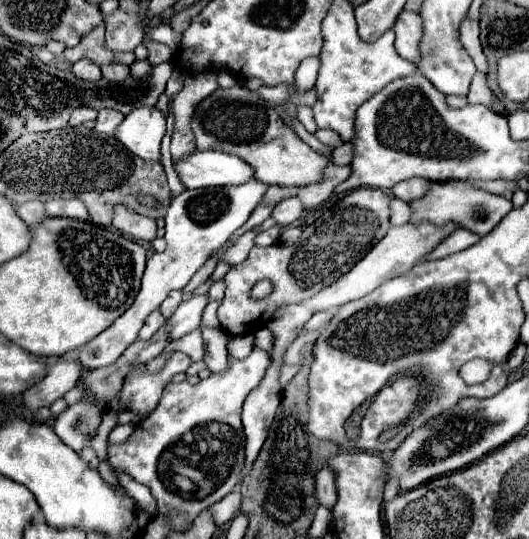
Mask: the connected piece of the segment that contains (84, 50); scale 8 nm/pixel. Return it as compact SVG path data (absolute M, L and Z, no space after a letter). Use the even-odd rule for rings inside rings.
M99 25L89 35L85 35L77 47L65 49L61 55L57 55L51 65L57 65L61 61L67 61L69 65L73 65L79 59L91 59L95 65L114 62L123 63L130 67L136 57L133 52L115 54L107 51L107 47L105 47L105 27Z

